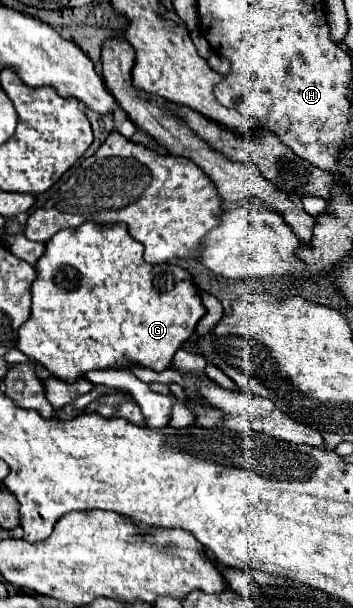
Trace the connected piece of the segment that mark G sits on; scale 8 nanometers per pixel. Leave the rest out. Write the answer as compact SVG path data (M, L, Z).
M89 221L89 223L83 223L75 229L61 229L57 235L53 235L49 239L49 243L45 243L45 253L35 263L35 269L37 269L37 279L31 285L33 307L31 307L29 319L19 329L19 349L27 357L31 357L33 361L41 363L51 375L55 375L55 377L59 377L67 383L77 381L79 377L83 377L91 369L119 369L119 367L125 367L129 363L139 363L139 365L145 365L153 371L165 371L169 367L171 359L173 359L173 353L195 333L197 321L207 313L207 309L205 309L205 305L199 297L199 287L193 283L191 275L185 269L181 269L177 265L171 265L171 263L161 263L161 265L145 263L143 261L143 245L129 235L125 223L93 225Z

